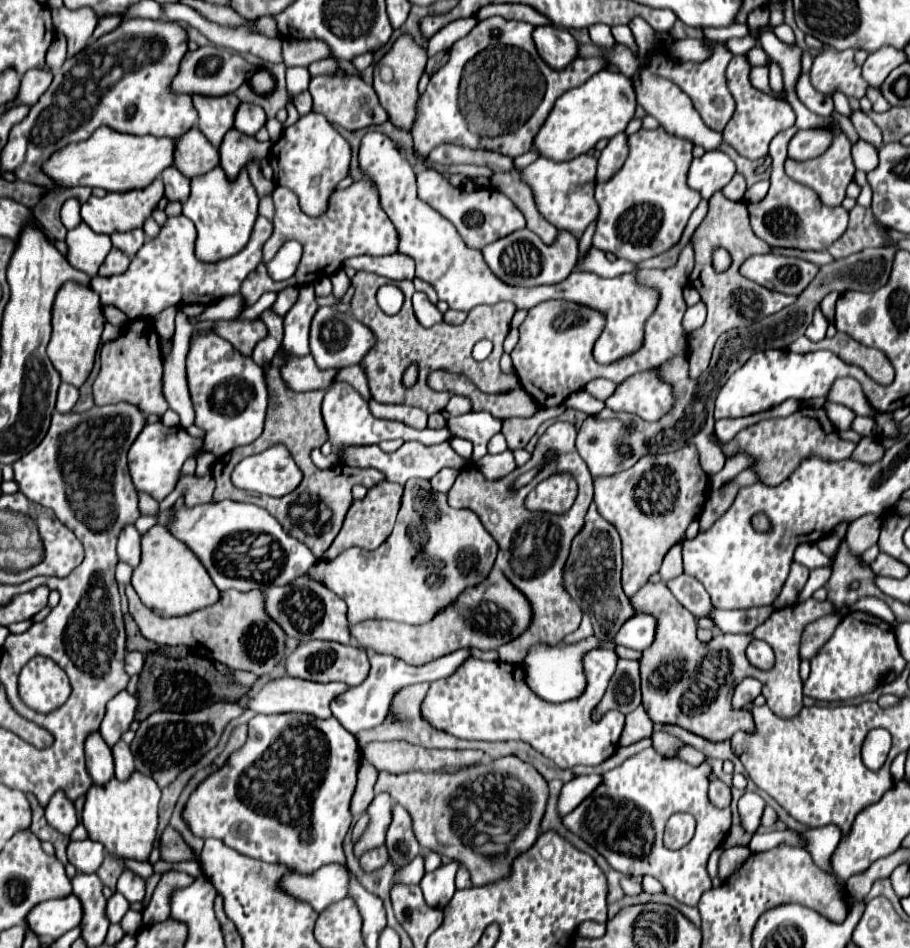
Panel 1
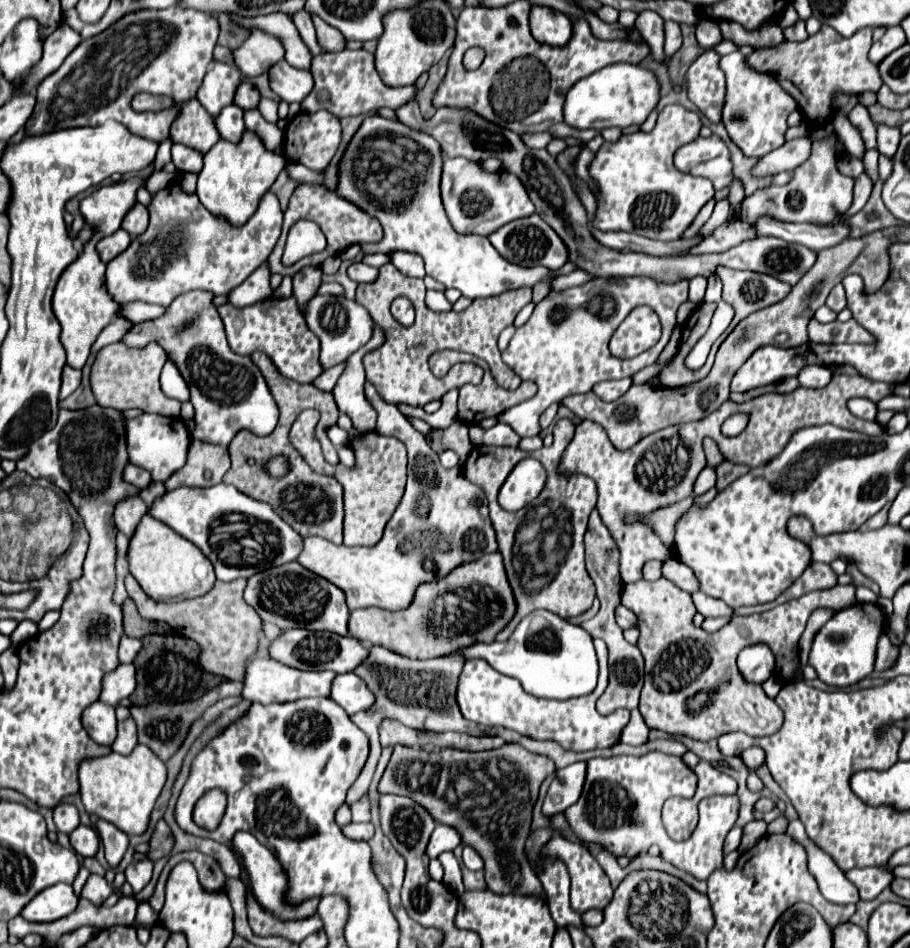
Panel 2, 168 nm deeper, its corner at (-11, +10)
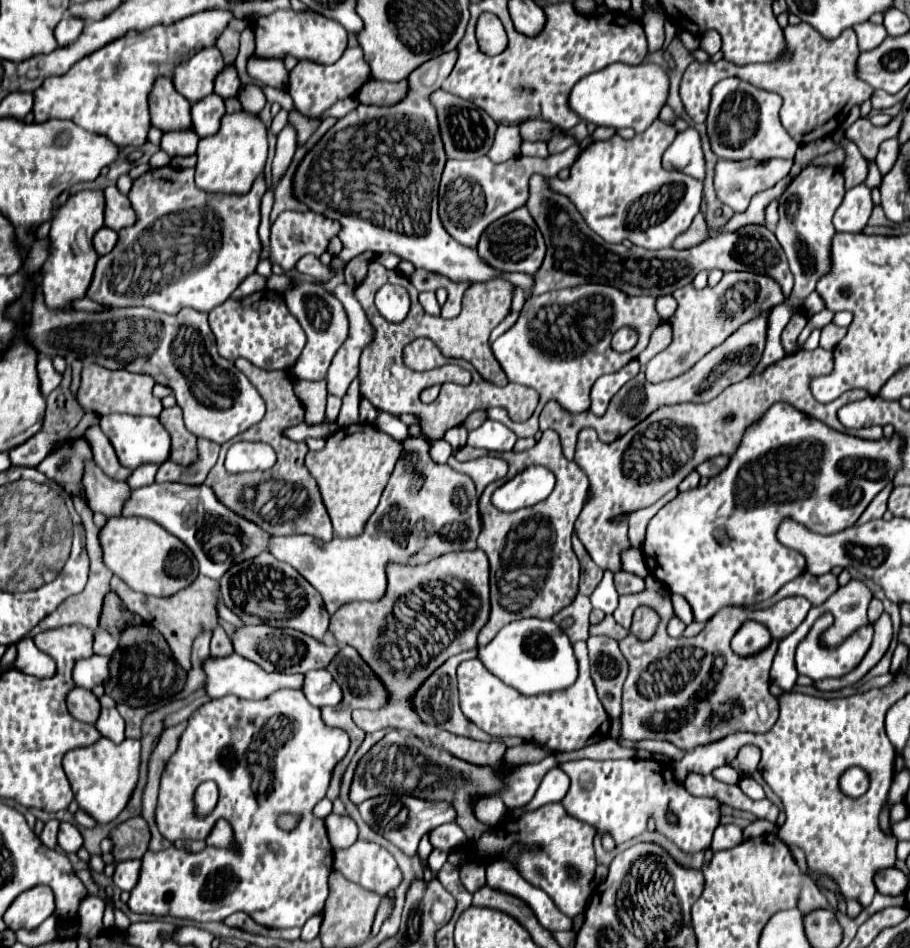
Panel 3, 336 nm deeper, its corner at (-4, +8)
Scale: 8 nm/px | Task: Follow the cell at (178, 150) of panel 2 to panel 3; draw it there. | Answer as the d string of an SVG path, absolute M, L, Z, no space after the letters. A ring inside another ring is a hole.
M172 130L172 132L164 132L162 140L160 140L160 148L168 154L168 156L188 156L196 152L196 144L198 144L198 136L194 130Z

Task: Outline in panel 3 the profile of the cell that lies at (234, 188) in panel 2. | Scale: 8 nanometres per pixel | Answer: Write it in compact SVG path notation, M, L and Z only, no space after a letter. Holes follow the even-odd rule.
M240 110L234 114L224 114L220 120L220 130L214 136L202 138L198 142L198 164L196 164L196 186L206 192L226 192L226 194L246 194L258 174L264 172L268 138L266 126L258 114Z

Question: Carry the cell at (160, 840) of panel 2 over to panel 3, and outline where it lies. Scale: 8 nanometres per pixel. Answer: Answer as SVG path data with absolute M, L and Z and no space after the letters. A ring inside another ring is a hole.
M134 816L126 822L120 822L116 828L112 828L108 838L114 842L112 856L114 862L118 864L124 860L134 860L144 856L150 842L150 830L142 816Z

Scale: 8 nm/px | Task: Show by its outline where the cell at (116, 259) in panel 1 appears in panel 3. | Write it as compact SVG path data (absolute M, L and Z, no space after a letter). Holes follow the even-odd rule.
M102 226L102 228L94 234L94 250L98 252L98 256L108 254L108 252L116 246L116 240L118 240L118 234L116 234L112 228Z

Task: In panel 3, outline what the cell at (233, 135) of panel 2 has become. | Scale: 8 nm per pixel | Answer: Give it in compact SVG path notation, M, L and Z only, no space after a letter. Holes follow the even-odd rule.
M208 94L206 98L198 100L190 108L192 128L200 138L216 134L220 128L220 118L224 116L224 100L218 94Z

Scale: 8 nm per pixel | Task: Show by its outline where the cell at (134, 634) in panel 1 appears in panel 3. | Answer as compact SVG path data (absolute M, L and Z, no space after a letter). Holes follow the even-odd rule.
M108 592L104 596L104 606L100 614L100 628L110 632L114 638L120 636L120 630L126 626L126 620L122 618L122 600L116 592Z

